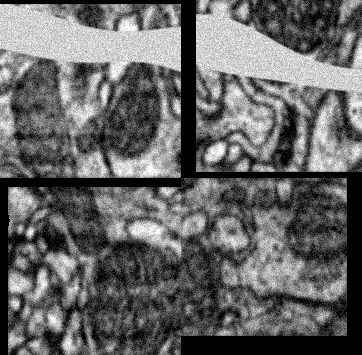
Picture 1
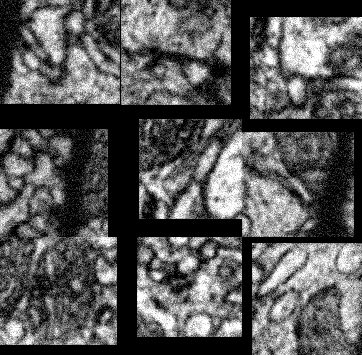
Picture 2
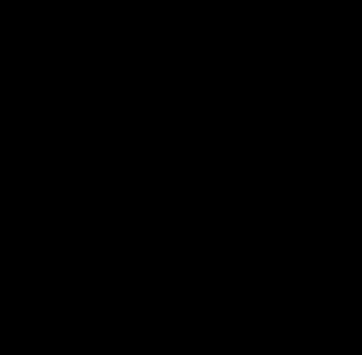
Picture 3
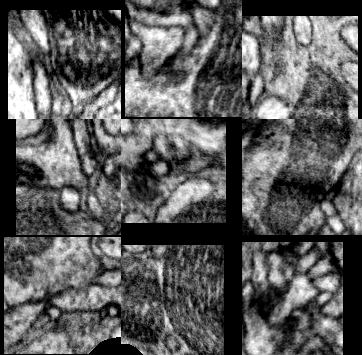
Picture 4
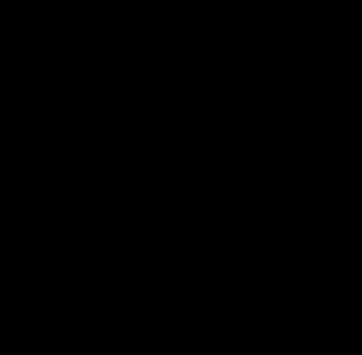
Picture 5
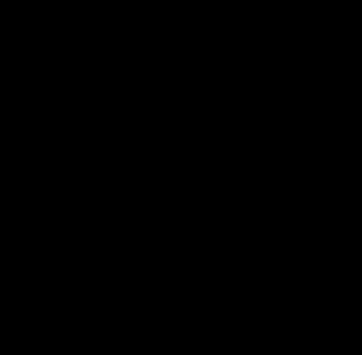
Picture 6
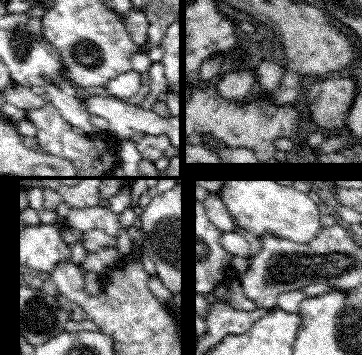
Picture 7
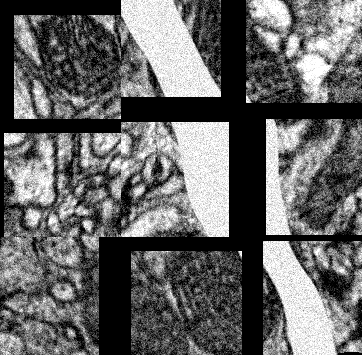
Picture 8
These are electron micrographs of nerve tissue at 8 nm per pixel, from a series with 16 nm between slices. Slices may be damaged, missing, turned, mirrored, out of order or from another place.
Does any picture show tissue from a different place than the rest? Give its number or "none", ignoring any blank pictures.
7

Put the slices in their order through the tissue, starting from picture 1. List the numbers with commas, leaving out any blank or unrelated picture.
1, 2, 4, 8

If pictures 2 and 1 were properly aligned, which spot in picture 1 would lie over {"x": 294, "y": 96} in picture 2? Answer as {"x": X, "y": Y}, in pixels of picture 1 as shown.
{"x": 281, "y": 198}

